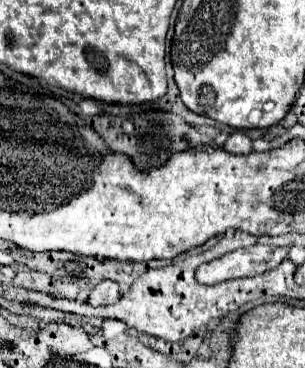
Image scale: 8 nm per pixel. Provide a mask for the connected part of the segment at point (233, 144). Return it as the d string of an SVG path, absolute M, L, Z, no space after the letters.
M234 131L234 133L228 137L224 149L230 151L230 153L238 153L238 155L248 155L248 153L254 151L250 137L244 135L242 131Z

